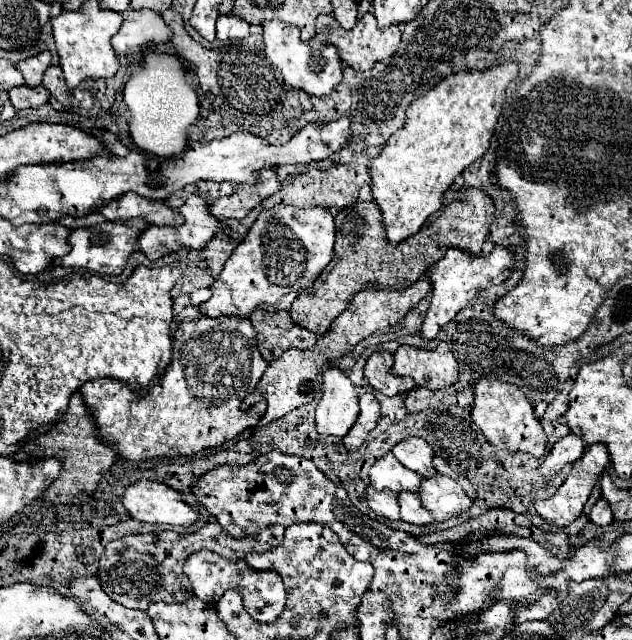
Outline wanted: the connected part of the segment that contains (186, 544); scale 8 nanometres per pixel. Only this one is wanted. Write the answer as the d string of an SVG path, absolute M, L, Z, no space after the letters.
M207 523L195 533L175 533L175 531L157 531L147 535L127 535L123 539L107 543L103 557L99 561L99 583L103 591L117 603L129 609L145 611L151 601L167 601L167 603L183 603L193 595L191 581L183 573L183 563L191 553L201 549L219 553L229 561L245 559L251 553L265 553L281 545L285 527L273 525L261 531L261 535L235 539L223 531L219 523Z

